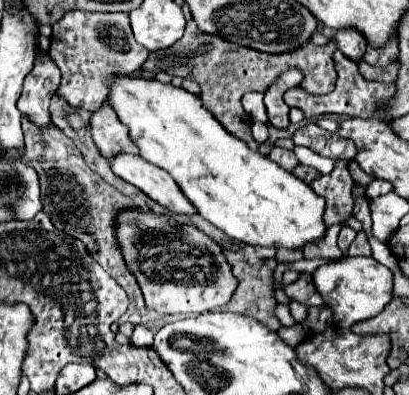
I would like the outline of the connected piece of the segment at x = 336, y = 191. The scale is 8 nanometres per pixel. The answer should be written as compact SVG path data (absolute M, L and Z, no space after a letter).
M336 161L332 173L318 177L312 181L312 189L316 195L326 199L326 209L324 209L324 221L326 227L334 223L344 223L352 215L352 197L350 191L354 187L354 179L348 171L350 161Z

